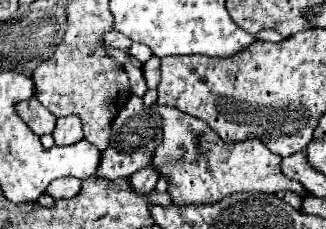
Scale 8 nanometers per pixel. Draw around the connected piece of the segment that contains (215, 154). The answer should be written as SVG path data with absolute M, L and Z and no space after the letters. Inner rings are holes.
M154 105L154 109L164 121L164 141L156 147L156 153L152 155L152 167L160 169L160 177L168 179L168 195L172 197L172 203L216 203L238 191L294 191L298 195L308 195L308 191L298 181L282 175L280 155L270 153L260 139L226 145L212 129L208 129L202 119L190 117L188 113L182 113L180 109L168 105Z

